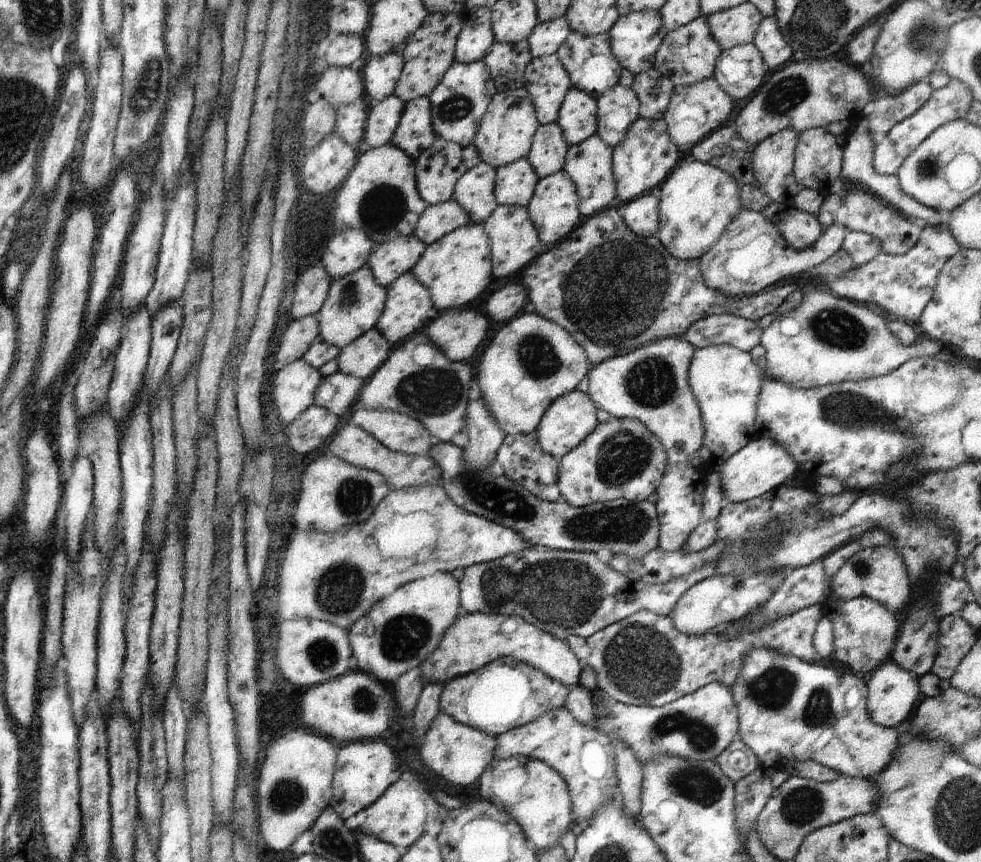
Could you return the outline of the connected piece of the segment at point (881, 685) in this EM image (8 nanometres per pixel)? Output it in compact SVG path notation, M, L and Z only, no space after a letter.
M890 659L877 666L871 674L866 676L868 687L867 709L870 718L880 726L895 729L898 725L907 722L912 716L916 705L921 700L918 690L919 678L902 668L896 661Z

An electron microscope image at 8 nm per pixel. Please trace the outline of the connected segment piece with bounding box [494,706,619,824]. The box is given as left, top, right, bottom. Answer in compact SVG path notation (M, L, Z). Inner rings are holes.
M564 706L550 710L527 725L510 729L496 737L494 759L524 756L549 764L568 784L573 824L586 823L610 799L618 796L615 752L609 736L579 723Z

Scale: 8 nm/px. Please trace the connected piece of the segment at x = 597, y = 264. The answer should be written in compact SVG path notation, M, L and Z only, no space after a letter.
M615 208L604 209L593 217L585 218L570 234L525 266L522 274L523 285L528 290L527 300L534 304L535 313L567 330L585 350L591 367L652 341L684 337L685 332L696 321L712 315L733 314L758 322L773 313L786 297L801 285L773 285L770 290L758 294L726 296L723 292L712 290L705 285L699 259L677 259L656 237L634 234Z

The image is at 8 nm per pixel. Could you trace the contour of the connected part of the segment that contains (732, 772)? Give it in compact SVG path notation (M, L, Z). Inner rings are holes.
M739 739L734 740L726 750L723 750L715 761L723 773L733 780L747 777L756 767L761 766L754 751Z

